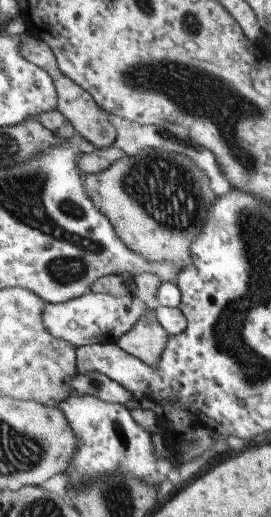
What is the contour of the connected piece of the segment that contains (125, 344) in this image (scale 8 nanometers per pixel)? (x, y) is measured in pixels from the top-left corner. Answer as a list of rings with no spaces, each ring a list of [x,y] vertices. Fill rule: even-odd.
[[[153,307],[143,312],[135,323],[115,342],[119,349],[139,358],[147,366],[155,366],[168,340],[168,333],[159,325]]]

